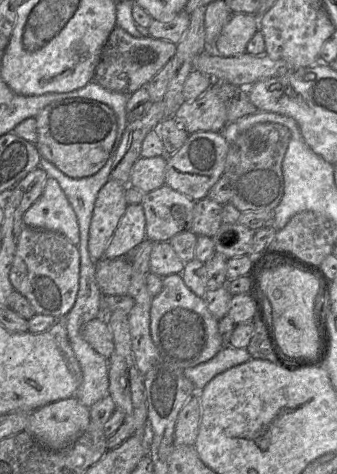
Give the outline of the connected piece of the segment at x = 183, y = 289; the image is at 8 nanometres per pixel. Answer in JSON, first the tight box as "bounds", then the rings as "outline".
{"bounds":[150,274,224,370],"outline":[[[181,274],[168,275],[162,282],[162,290],[152,298],[150,308],[150,335],[161,361],[183,370],[209,361],[224,347],[218,329],[219,321],[209,312],[204,298],[196,296],[185,285]]]}

